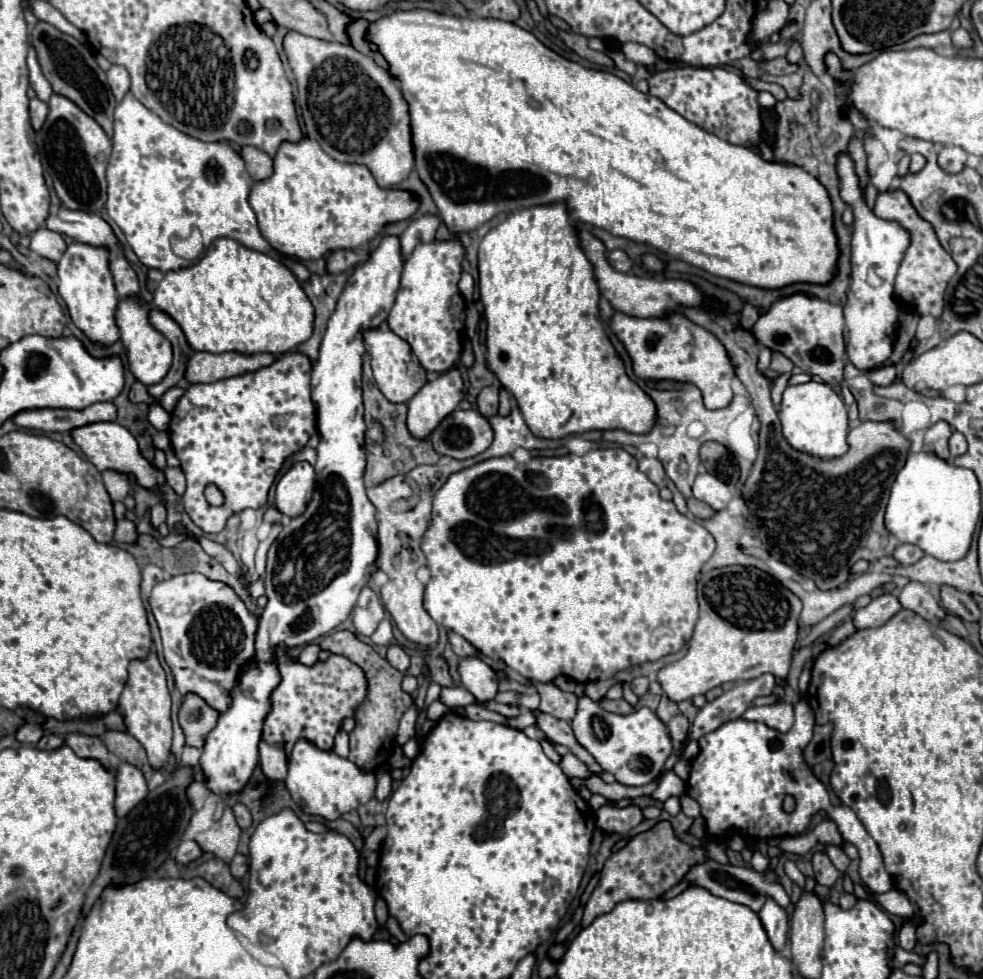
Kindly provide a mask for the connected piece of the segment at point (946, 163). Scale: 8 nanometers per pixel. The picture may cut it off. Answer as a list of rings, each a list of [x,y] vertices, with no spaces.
[[[944,146],[940,152],[938,152],[938,164],[944,172],[948,174],[956,174],[960,172],[964,166],[966,166],[966,152],[958,146]]]

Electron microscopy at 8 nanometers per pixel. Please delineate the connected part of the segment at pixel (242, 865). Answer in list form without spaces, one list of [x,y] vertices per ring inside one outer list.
[[[236,854],[234,860],[230,862],[230,870],[232,870],[234,878],[242,878],[248,870],[248,858],[244,854]]]

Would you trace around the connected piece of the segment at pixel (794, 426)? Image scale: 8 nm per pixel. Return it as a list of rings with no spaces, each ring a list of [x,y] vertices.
[[[806,382],[798,386],[788,386],[780,402],[780,422],[782,434],[790,446],[796,450],[814,454],[818,458],[836,458],[848,450],[848,412],[840,394],[836,394],[824,382]]]

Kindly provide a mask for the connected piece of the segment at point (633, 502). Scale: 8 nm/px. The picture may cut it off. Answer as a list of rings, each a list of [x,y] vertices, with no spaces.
[[[622,448],[590,450],[586,456],[566,454],[556,458],[532,458],[524,466],[520,466],[512,456],[490,458],[452,474],[434,496],[432,520],[422,536],[422,552],[426,554],[432,574],[426,584],[424,608],[436,622],[466,638],[484,656],[502,660],[512,670],[536,682],[550,682],[560,674],[580,684],[608,680],[620,670],[676,654],[686,640],[692,638],[698,622],[698,574],[706,560],[714,554],[714,548],[714,538],[706,528],[680,514],[672,502],[664,500],[662,504],[658,486],[638,470],[636,458]]]

